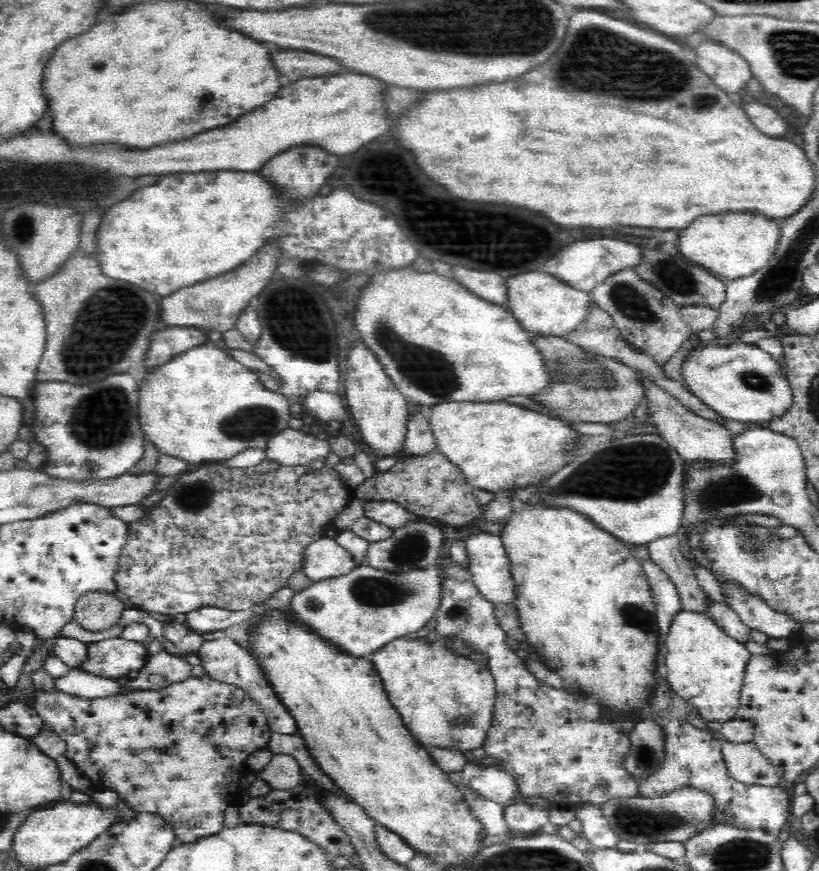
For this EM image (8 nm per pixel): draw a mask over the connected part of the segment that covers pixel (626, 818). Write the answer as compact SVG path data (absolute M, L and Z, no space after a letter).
M679 786L655 795L644 795L638 791L634 796L612 797L596 805L600 816L605 818L619 840L628 840L637 849L662 842L686 843L714 826L736 826L736 813L732 809L718 805L714 794L706 789L691 786Z

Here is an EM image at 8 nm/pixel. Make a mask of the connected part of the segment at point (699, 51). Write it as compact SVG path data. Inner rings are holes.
M711 42L700 44L691 57L701 72L722 92L743 92L745 85L752 78L747 64L737 54Z

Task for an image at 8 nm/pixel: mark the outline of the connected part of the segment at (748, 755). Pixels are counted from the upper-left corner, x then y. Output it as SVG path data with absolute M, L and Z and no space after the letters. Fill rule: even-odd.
M721 739L721 753L727 772L747 786L778 786L781 774L762 756L752 742L733 743Z

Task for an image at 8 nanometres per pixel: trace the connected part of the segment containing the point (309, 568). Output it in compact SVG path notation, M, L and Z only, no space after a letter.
M322 538L306 547L303 571L312 581L334 578L356 568L335 540Z

